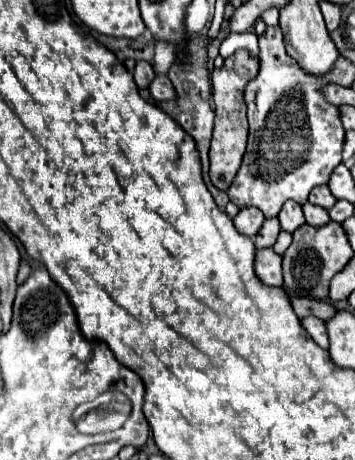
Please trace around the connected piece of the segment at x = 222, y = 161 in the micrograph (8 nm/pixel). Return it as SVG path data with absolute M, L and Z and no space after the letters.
M237 52L235 56L229 56L225 60L223 68L213 70L211 74L213 104L215 104L215 130L213 130L209 160L211 160L211 182L219 190L227 190L231 186L233 176L237 174L245 148L247 148L249 124L247 124L247 104L243 100L243 88L257 76L257 72L259 72L257 58L245 52Z

